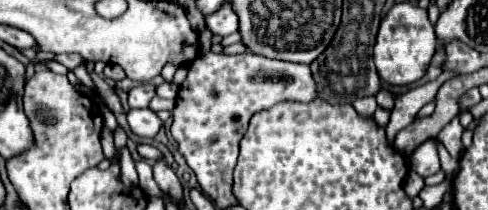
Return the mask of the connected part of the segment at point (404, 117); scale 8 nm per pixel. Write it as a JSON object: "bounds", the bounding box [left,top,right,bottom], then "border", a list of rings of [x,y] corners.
{"bounds":[386,73,450,141],"border":[[[448,73],[440,75],[436,81],[430,81],[430,83],[424,83],[424,85],[418,85],[414,89],[410,89],[408,93],[396,97],[394,101],[394,109],[392,109],[392,117],[386,125],[386,131],[388,131],[388,139],[394,141],[396,133],[400,129],[404,129],[406,125],[412,123],[412,119],[416,117],[416,113],[420,111],[422,105],[426,105],[428,101],[434,101],[434,95],[436,91],[440,89],[440,85],[450,79]]]}

